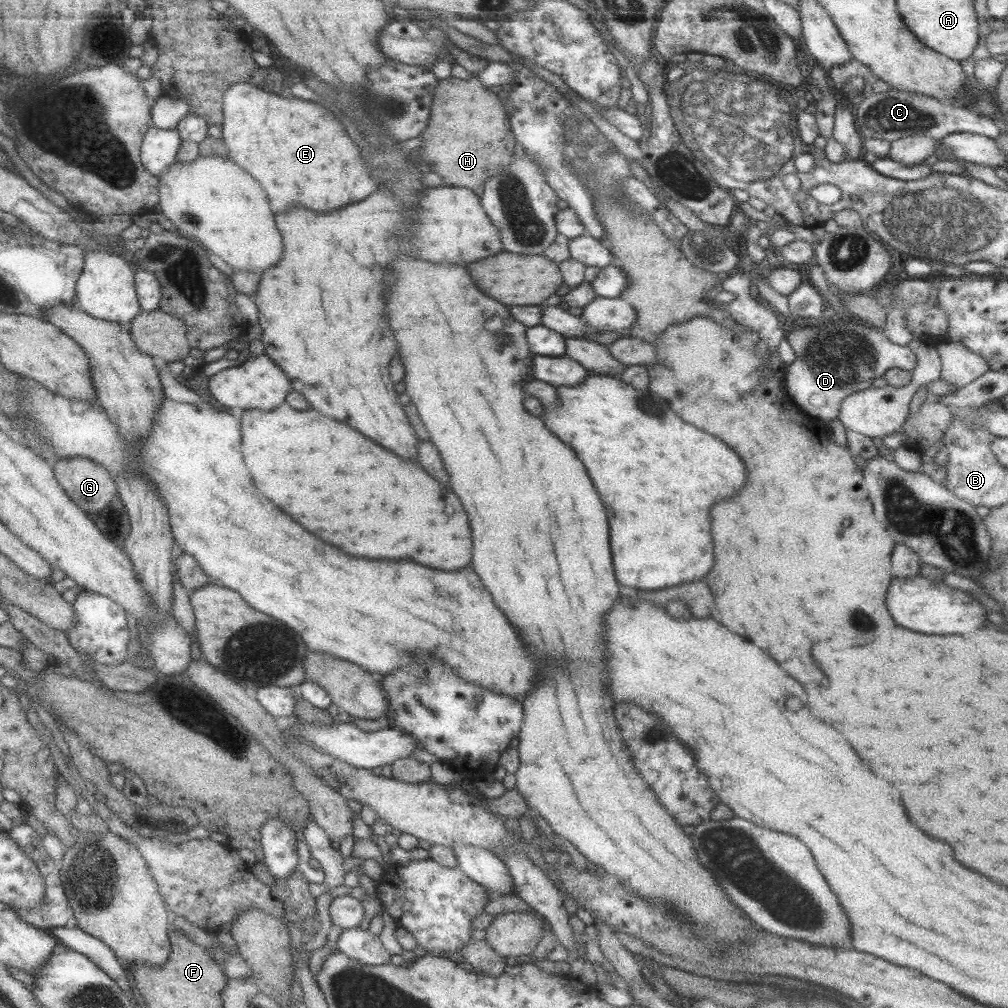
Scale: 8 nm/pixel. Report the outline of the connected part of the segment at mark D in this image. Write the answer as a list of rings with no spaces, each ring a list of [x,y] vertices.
[[[834,318],[821,324],[798,321],[786,331],[785,339],[793,349],[795,358],[791,364],[783,368],[782,386],[803,412],[823,421],[837,419],[843,398],[854,392],[867,390],[872,379],[883,376],[888,368],[911,371],[915,366],[915,357],[909,348],[888,341],[881,331],[855,319],[843,322]]]

